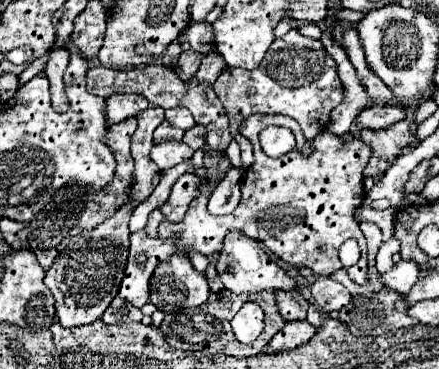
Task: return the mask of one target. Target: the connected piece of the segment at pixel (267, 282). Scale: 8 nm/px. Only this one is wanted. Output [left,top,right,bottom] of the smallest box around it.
[216,231,296,295]

